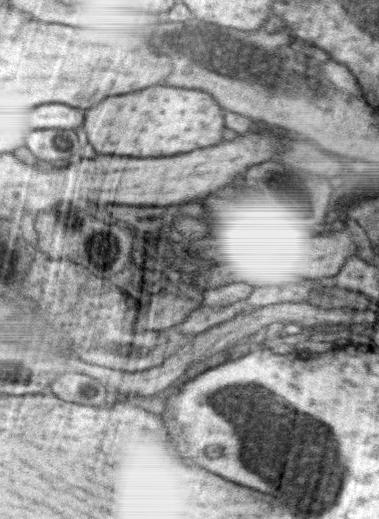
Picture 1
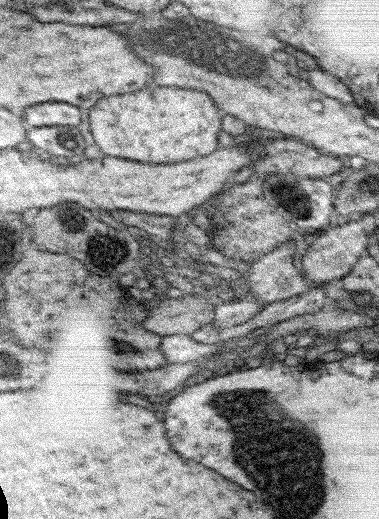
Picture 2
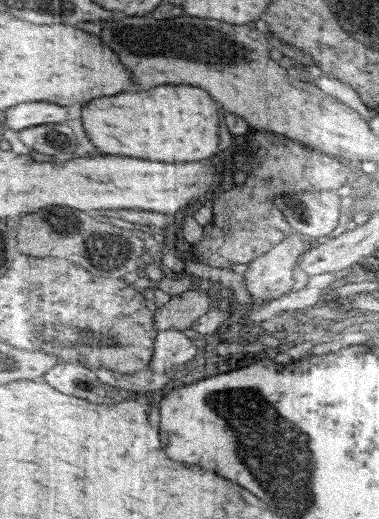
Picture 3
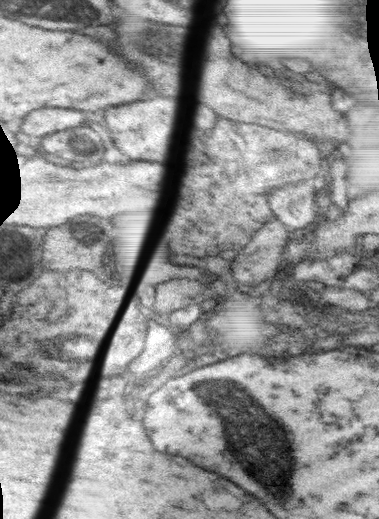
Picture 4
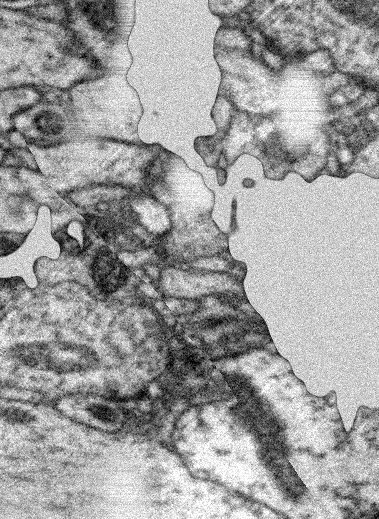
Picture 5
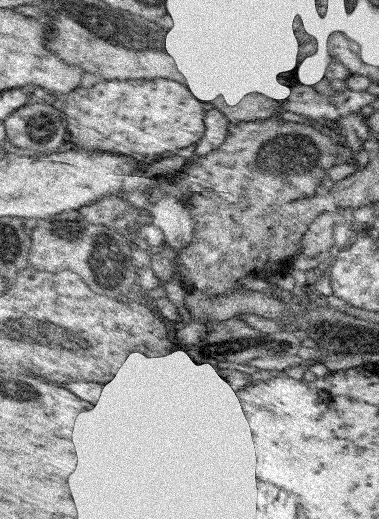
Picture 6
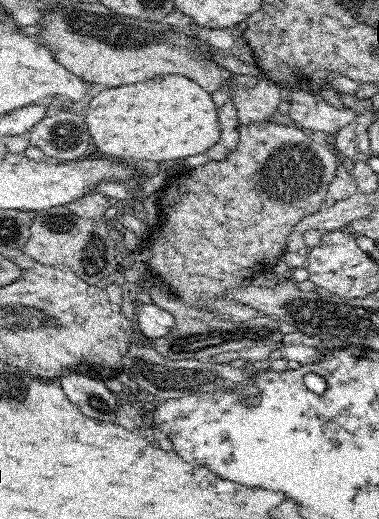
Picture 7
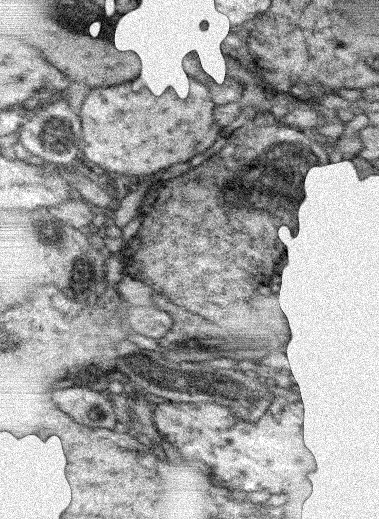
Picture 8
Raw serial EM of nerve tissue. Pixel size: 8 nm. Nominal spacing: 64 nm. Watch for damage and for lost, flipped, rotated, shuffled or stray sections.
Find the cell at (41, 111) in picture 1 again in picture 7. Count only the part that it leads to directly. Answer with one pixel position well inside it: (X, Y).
(20, 122)

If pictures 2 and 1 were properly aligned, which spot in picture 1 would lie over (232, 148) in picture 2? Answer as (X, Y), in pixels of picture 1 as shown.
(236, 144)

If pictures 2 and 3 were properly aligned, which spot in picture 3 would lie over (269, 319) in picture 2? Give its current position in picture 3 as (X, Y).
(254, 317)

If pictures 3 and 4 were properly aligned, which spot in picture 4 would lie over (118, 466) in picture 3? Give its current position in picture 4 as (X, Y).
(96, 456)

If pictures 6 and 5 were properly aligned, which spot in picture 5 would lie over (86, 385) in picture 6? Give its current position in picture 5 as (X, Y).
(76, 402)

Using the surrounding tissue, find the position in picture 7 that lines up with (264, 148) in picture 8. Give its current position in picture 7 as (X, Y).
(270, 148)

